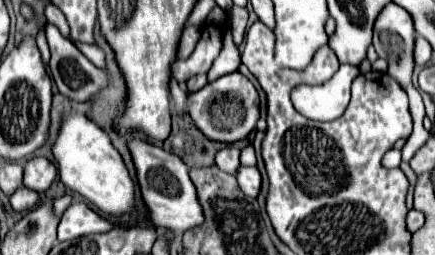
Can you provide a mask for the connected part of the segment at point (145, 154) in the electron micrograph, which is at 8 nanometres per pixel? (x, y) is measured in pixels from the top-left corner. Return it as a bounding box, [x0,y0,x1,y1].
[129,139,205,231]

